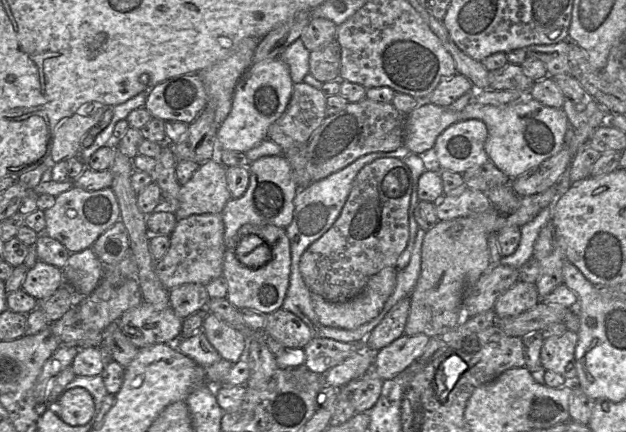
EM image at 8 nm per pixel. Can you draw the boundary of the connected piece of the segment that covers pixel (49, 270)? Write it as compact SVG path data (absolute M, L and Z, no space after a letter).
M38 260L28 270L21 288L37 301L43 301L65 282L62 272L62 269Z

